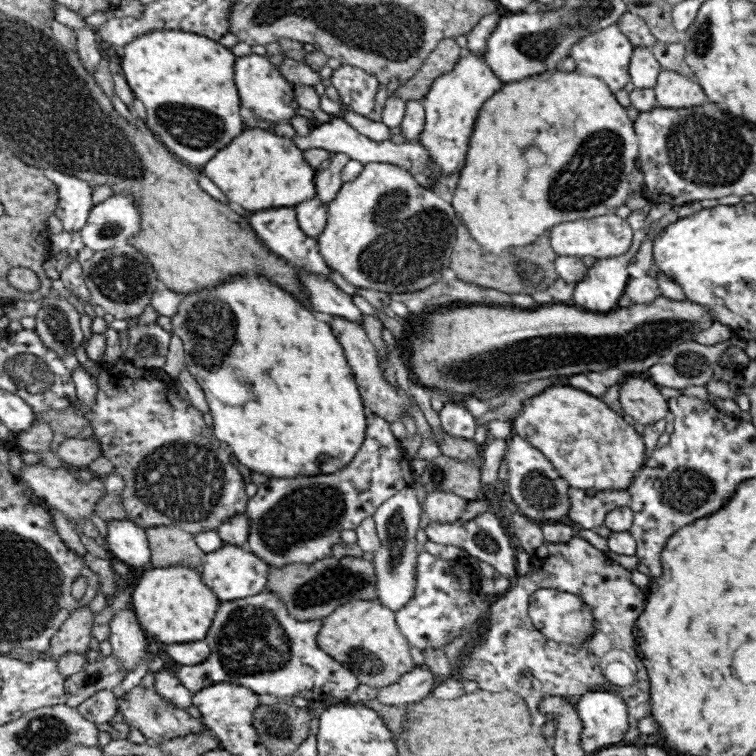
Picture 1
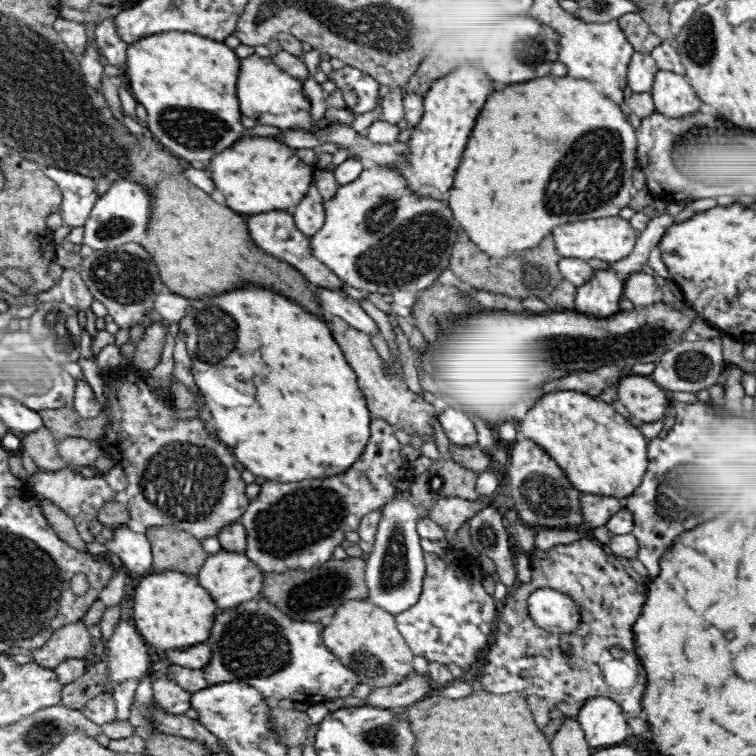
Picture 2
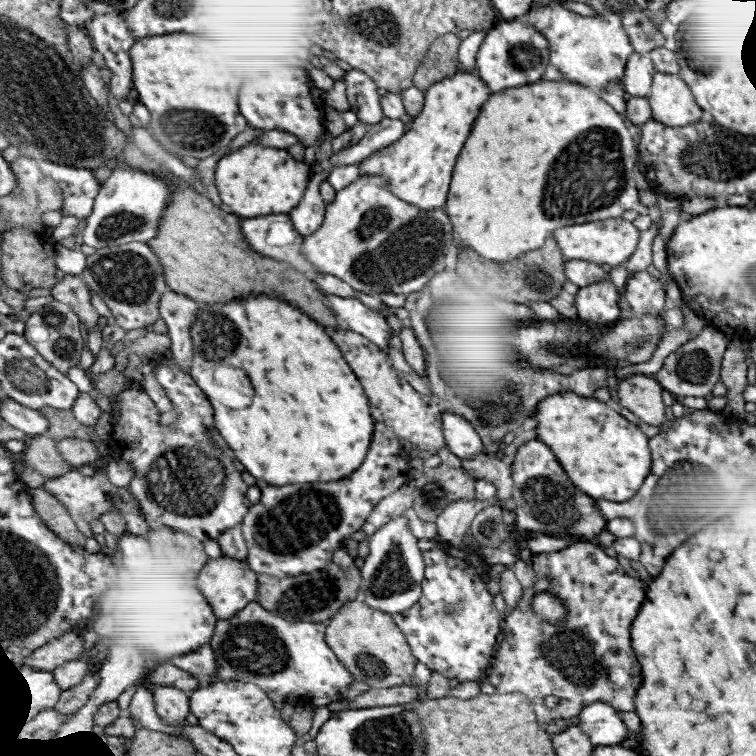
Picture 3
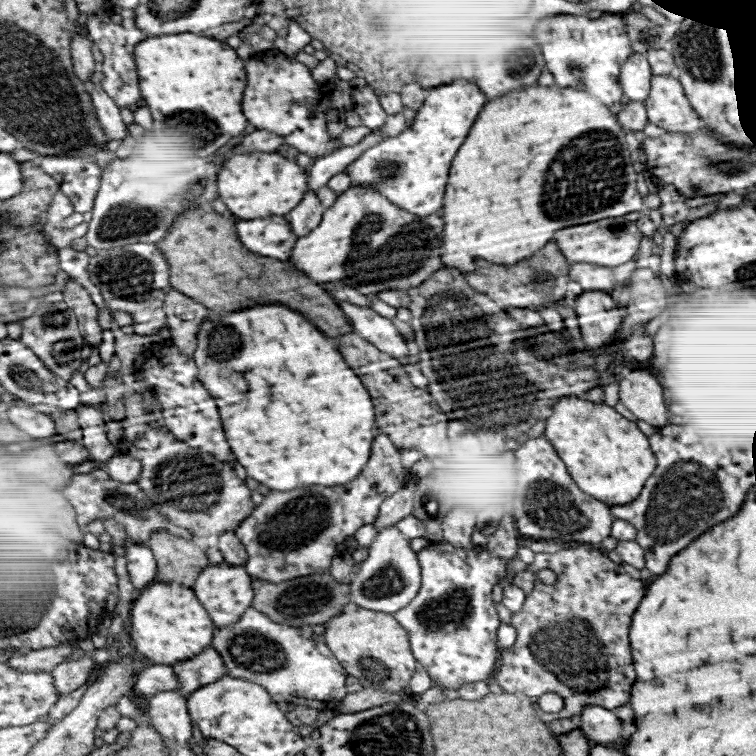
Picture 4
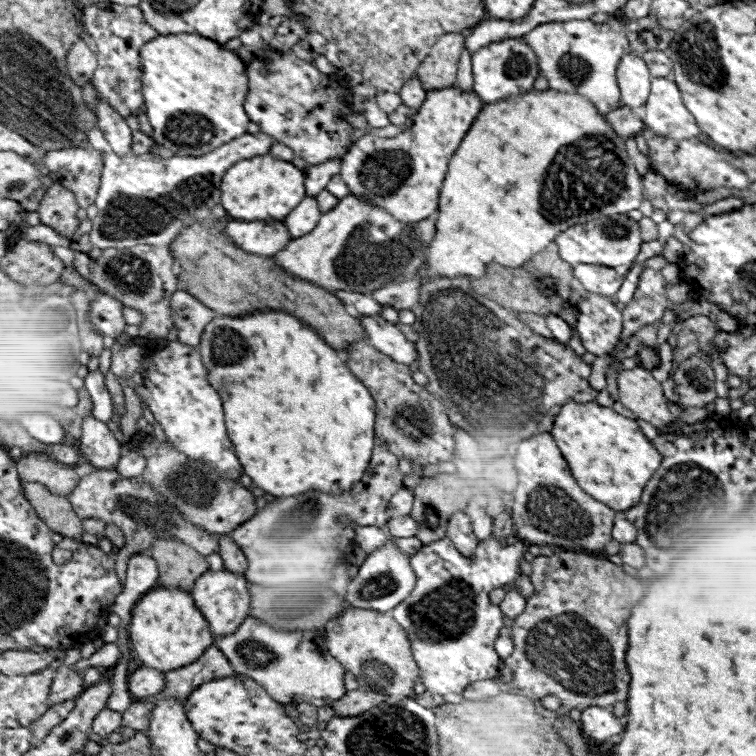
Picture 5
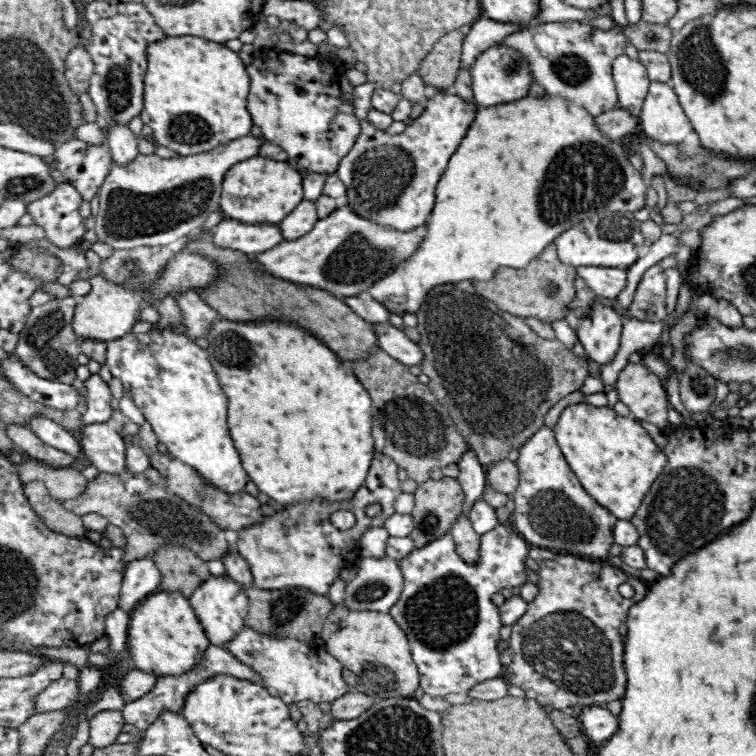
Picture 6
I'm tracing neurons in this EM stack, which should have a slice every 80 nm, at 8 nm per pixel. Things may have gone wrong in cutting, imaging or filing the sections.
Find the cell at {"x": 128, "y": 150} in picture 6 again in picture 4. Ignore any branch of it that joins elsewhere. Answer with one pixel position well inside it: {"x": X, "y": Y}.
{"x": 107, "y": 113}

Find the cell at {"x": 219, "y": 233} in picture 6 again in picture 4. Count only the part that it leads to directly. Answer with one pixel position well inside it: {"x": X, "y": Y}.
{"x": 273, "y": 238}

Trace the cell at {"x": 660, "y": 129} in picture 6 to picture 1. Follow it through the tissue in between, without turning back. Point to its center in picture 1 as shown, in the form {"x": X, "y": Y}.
{"x": 671, "y": 90}

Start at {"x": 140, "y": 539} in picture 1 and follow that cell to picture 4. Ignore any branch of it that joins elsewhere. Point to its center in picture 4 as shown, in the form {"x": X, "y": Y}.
{"x": 141, "y": 567}

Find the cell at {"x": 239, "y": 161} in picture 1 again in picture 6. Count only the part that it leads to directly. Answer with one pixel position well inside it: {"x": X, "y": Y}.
{"x": 260, "y": 190}

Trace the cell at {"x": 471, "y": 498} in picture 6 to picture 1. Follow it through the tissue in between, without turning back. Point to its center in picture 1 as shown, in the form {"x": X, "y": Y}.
{"x": 455, "y": 419}

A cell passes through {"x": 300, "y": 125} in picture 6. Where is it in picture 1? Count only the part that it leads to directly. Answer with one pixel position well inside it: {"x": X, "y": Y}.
{"x": 260, "y": 86}

